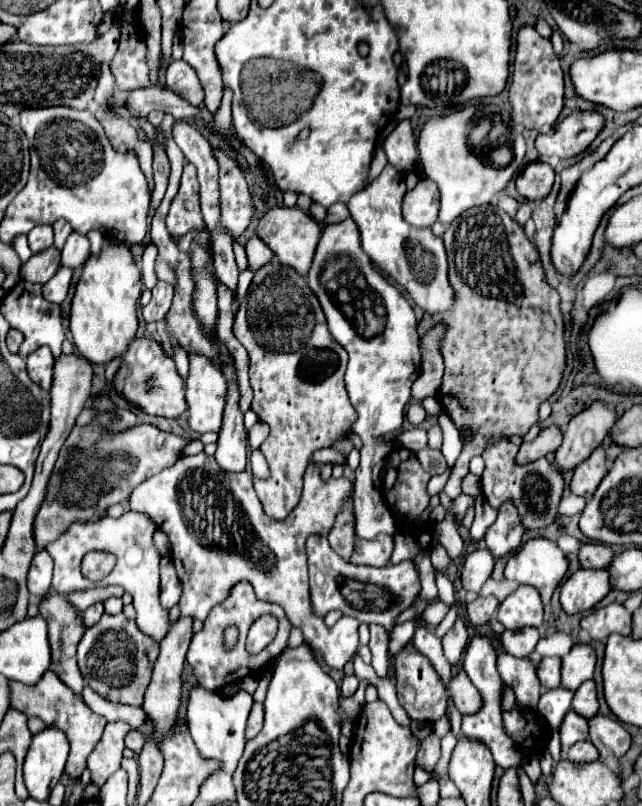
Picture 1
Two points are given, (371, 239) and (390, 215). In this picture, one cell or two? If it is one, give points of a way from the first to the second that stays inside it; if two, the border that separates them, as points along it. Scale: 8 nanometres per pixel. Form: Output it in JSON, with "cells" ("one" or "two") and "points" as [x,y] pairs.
{"cells":"one","points":[[375,225]]}

